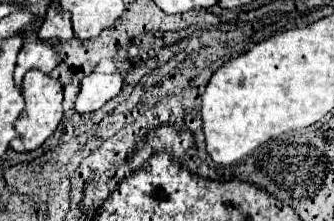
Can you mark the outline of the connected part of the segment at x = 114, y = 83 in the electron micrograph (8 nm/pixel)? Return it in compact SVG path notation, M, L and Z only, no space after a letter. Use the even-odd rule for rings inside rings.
M90 73L80 83L80 91L74 101L74 111L80 115L92 113L92 111L100 109L106 101L116 97L120 93L120 89L122 89L120 73L112 73L112 75Z

